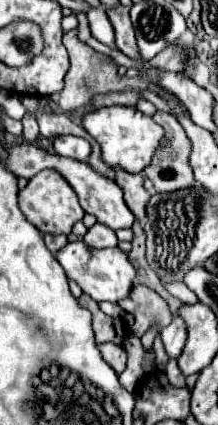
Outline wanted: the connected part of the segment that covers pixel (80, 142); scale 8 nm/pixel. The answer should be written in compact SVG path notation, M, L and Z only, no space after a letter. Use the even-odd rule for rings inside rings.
M58 136L54 138L54 150L60 156L74 158L78 162L86 162L90 156L90 144L78 136Z

